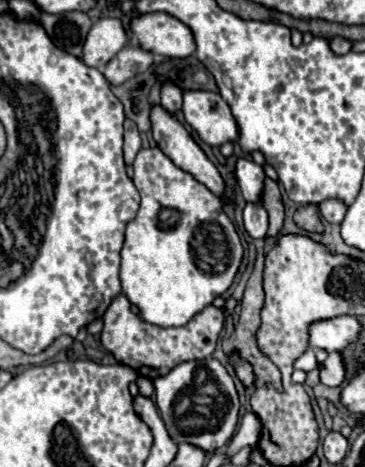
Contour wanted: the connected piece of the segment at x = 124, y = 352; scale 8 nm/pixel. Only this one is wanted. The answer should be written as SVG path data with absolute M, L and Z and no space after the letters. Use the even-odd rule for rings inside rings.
M118 295L108 311L104 313L104 329L102 329L102 345L116 357L116 361L128 365L138 375L156 379L164 373L172 371L176 365L192 359L206 359L212 355L218 335L224 323L224 307L208 305L200 313L196 313L184 327L158 327L142 321L132 313L130 301L124 295Z

